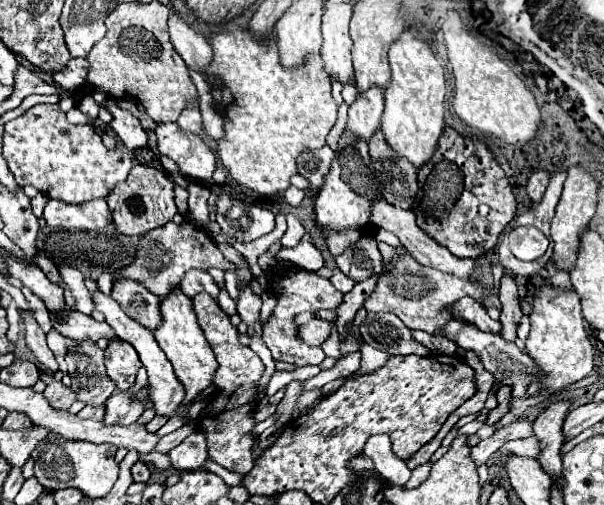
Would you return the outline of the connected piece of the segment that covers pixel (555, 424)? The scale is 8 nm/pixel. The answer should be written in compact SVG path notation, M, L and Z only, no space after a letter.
M555 401L549 403L541 413L533 419L533 433L541 443L541 455L537 461L541 463L543 471L551 477L559 477L561 485L561 445L563 445L563 421L571 407L571 401Z

